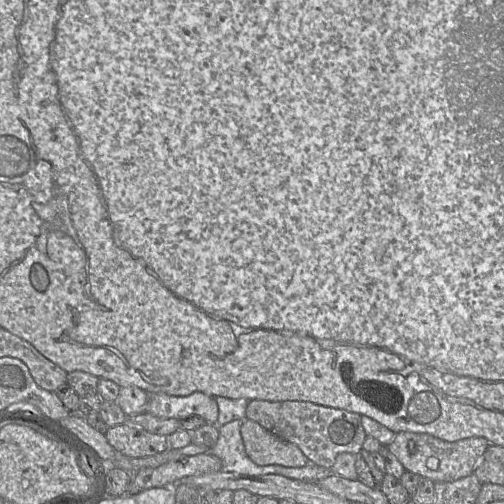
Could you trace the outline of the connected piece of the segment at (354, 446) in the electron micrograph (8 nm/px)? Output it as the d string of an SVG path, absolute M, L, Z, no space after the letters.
M250 400L246 418L253 420L279 438L299 447L309 463L331 469L340 453L357 454L363 449L366 433L361 415L305 401Z

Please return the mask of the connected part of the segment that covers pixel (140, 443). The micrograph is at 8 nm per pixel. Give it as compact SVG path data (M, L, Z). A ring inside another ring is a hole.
M128 418L125 423L108 428L104 434L110 445L116 451L127 457L143 458L153 456L168 448L167 436L153 434L136 424L128 423Z

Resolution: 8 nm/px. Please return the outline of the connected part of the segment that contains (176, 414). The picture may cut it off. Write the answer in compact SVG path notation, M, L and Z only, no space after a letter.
M193 392L185 396L150 393L146 412L159 418L185 419L199 416L210 425L215 425L218 419L215 397L202 392Z

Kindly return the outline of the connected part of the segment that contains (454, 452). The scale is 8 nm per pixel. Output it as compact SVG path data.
M399 432L386 446L406 471L438 482L452 482L473 474L490 443L482 437L469 437L454 442L442 440L425 433Z

